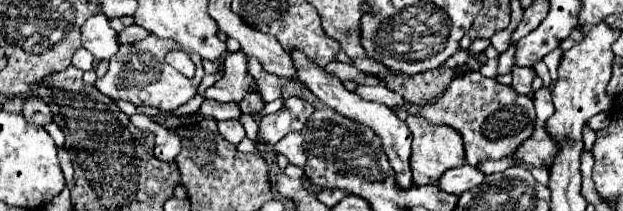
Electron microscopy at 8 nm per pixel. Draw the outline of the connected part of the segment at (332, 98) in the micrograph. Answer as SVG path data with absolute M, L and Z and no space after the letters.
M292 55L294 65L300 69L300 81L304 81L308 85L308 89L328 107L332 107L334 111L338 111L340 115L370 127L380 139L382 139L382 149L388 155L388 161L392 165L392 169L396 171L396 181L400 183L400 187L410 187L412 185L412 173L410 173L410 145L412 145L412 131L408 129L408 125L398 119L398 115L382 105L382 103L372 103L362 99L360 95L354 95L352 91L348 91L336 77L324 73L322 67L316 67L314 63L308 63L308 59L304 59L304 55Z

